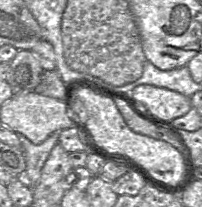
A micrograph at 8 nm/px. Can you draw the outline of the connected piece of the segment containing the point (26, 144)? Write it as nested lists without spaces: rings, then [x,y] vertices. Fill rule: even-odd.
[[[59,132],[52,133],[41,144],[33,144],[25,136],[18,134],[26,160],[26,169],[23,179],[32,189],[39,182],[43,166],[48,159],[53,147],[59,142]]]

